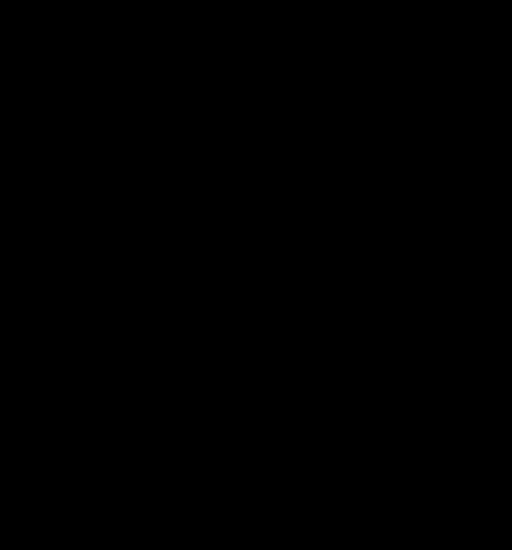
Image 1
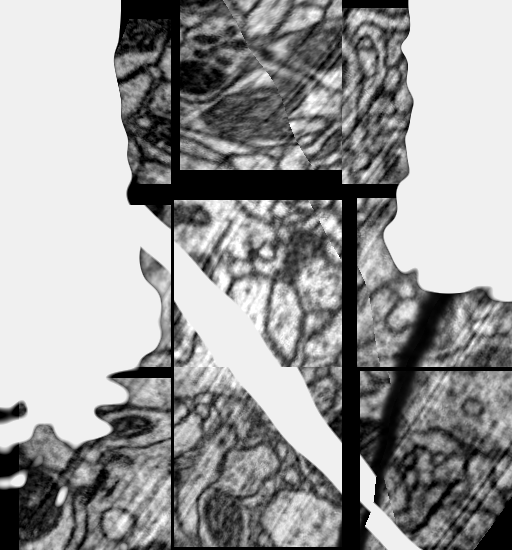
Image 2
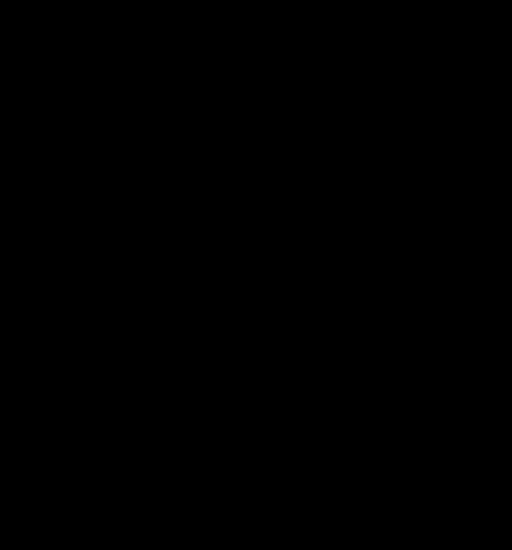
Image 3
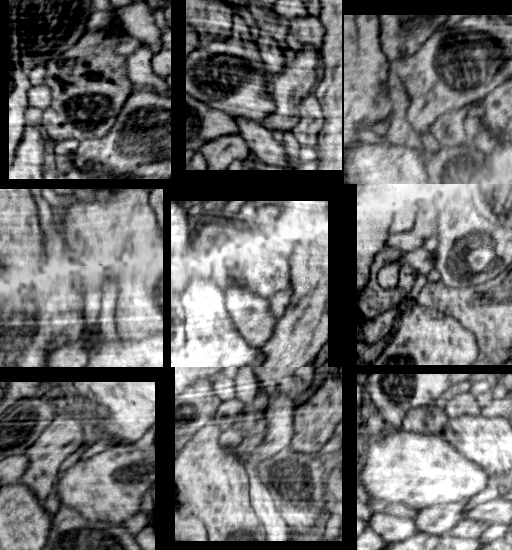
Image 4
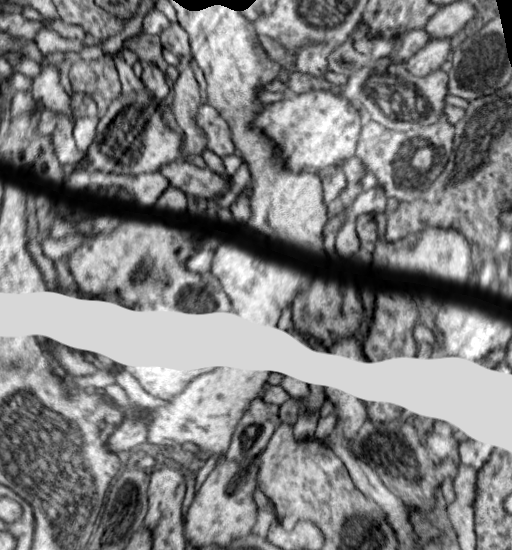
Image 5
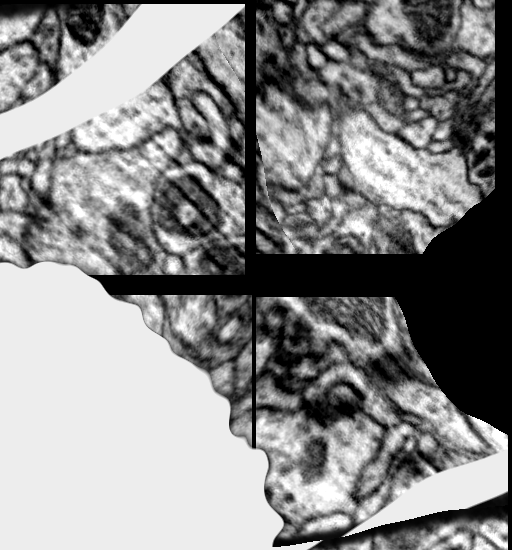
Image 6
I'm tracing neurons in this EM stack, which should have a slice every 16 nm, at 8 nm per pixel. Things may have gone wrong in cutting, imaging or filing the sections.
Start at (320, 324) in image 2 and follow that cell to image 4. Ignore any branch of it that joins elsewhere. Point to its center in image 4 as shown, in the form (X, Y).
(279, 301)

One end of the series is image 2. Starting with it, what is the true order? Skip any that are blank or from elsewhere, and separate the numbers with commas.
2, 6, 5, 4

